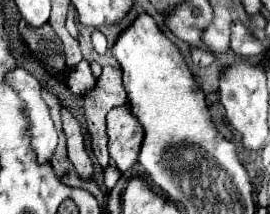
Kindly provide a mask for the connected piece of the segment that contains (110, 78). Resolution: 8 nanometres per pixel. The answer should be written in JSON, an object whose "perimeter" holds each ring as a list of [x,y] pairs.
{"perimeter":[[[103,67],[97,85],[89,93],[85,93],[85,119],[91,135],[91,149],[97,163],[103,169],[109,165],[105,115],[115,105],[125,105],[125,103],[127,103],[127,93],[121,85],[121,69]]]}

